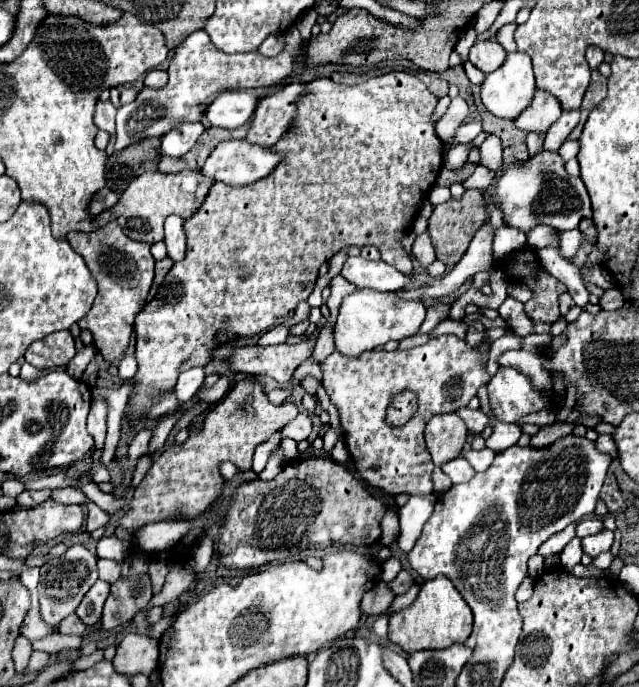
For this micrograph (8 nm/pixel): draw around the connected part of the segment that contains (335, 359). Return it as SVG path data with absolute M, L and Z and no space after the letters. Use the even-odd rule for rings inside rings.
M440 335L420 347L408 349L408 351L364 351L364 355L358 355L358 359L348 359L346 355L340 355L334 351L328 355L322 363L322 385L332 401L332 405L338 409L340 425L344 431L344 441L348 451L352 453L352 459L356 461L358 473L374 487L398 495L398 493L410 493L410 495L426 495L432 493L432 481L430 473L434 469L434 463L426 447L424 429L432 415L438 413L452 413L460 407L466 407L472 397L476 397L478 389L484 387L490 381L490 373L486 365L482 363L480 349L474 349L466 343L466 339L460 339L456 335ZM402 391L416 393L418 409L408 419L408 423L400 427L392 427L386 421L386 409L394 395L400 395Z

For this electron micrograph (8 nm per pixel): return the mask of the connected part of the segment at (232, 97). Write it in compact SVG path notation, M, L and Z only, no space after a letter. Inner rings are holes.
M224 91L210 103L206 113L208 123L210 127L238 129L252 119L256 103L258 97L250 91Z

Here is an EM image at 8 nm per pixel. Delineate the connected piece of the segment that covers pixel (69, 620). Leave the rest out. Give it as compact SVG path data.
M72 613L64 621L58 623L56 631L58 633L66 633L66 635L82 635L84 637L88 633L88 627L84 623L80 623L80 617L76 613Z

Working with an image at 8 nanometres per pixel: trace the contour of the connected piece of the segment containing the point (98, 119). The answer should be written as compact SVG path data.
M98 101L96 113L94 113L94 123L98 125L98 129L108 131L112 135L114 133L114 115L116 115L116 107L112 103Z

